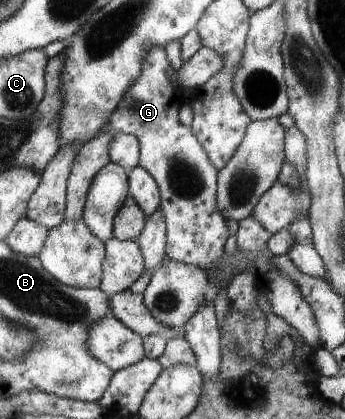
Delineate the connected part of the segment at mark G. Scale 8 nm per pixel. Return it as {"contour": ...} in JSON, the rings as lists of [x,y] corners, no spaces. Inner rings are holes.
{"contour":[[[155,46],[155,48],[151,48],[149,52],[147,52],[147,56],[145,58],[145,64],[143,64],[143,72],[141,76],[139,76],[139,80],[131,86],[129,92],[123,96],[123,101],[120,103],[120,106],[113,114],[111,114],[111,118],[107,120],[106,126],[103,126],[103,130],[99,132],[99,134],[95,134],[99,136],[100,134],[105,133],[125,133],[133,136],[137,136],[137,140],[139,140],[140,146],[140,161],[139,166],[143,166],[145,170],[150,171],[151,176],[155,177],[155,180],[159,184],[159,188],[162,191],[162,204],[160,205],[161,212],[163,212],[163,216],[166,218],[167,230],[168,230],[168,241],[167,241],[167,252],[166,254],[173,260],[178,260],[179,262],[185,262],[185,264],[189,264],[189,266],[197,266],[200,271],[206,271],[207,275],[217,274],[215,278],[219,278],[220,274],[223,274],[225,270],[221,270],[223,268],[223,258],[225,258],[225,244],[227,244],[227,240],[229,240],[230,236],[230,226],[228,225],[227,219],[223,214],[221,214],[221,210],[219,210],[218,205],[218,167],[211,162],[207,151],[203,148],[201,142],[199,142],[198,136],[192,130],[192,127],[187,126],[182,122],[181,109],[183,105],[187,104],[188,93],[183,91],[180,87],[175,86],[173,83],[173,73],[175,72],[174,67],[171,66],[170,59],[167,56],[166,48],[159,48],[159,46]]]}

